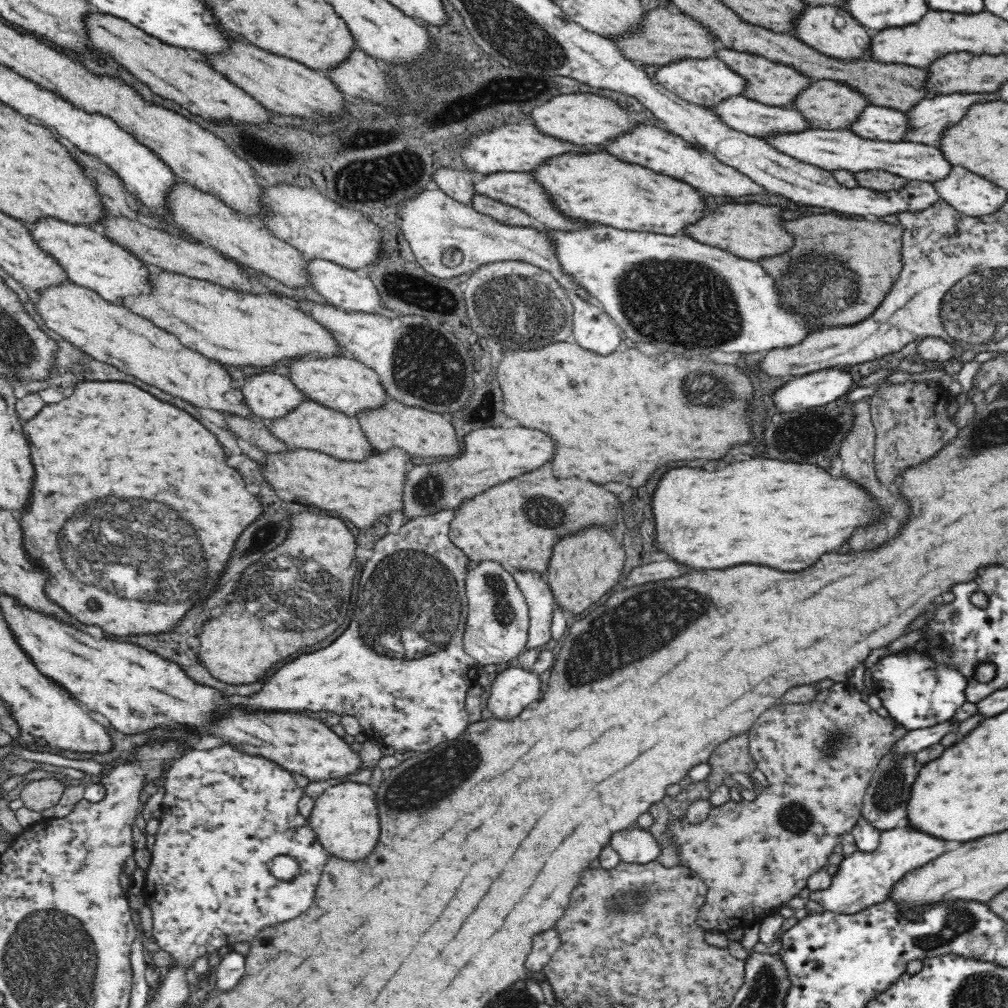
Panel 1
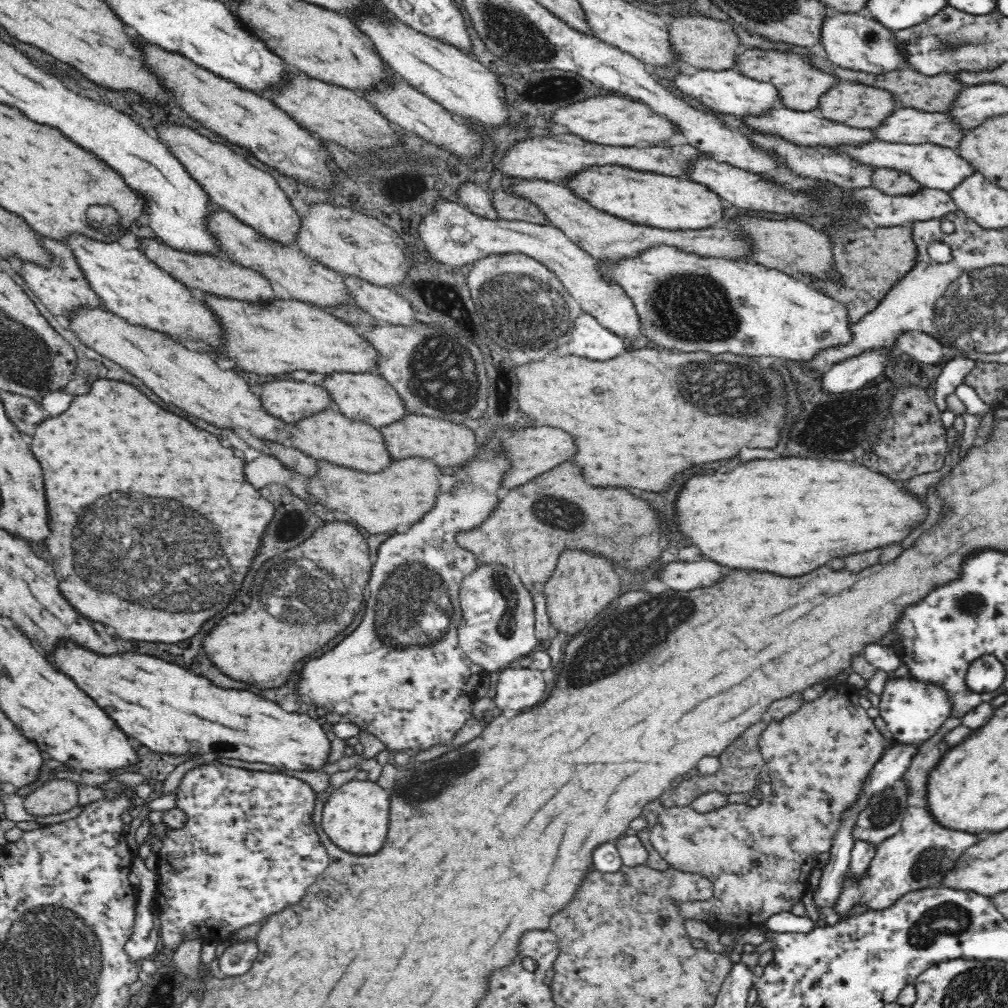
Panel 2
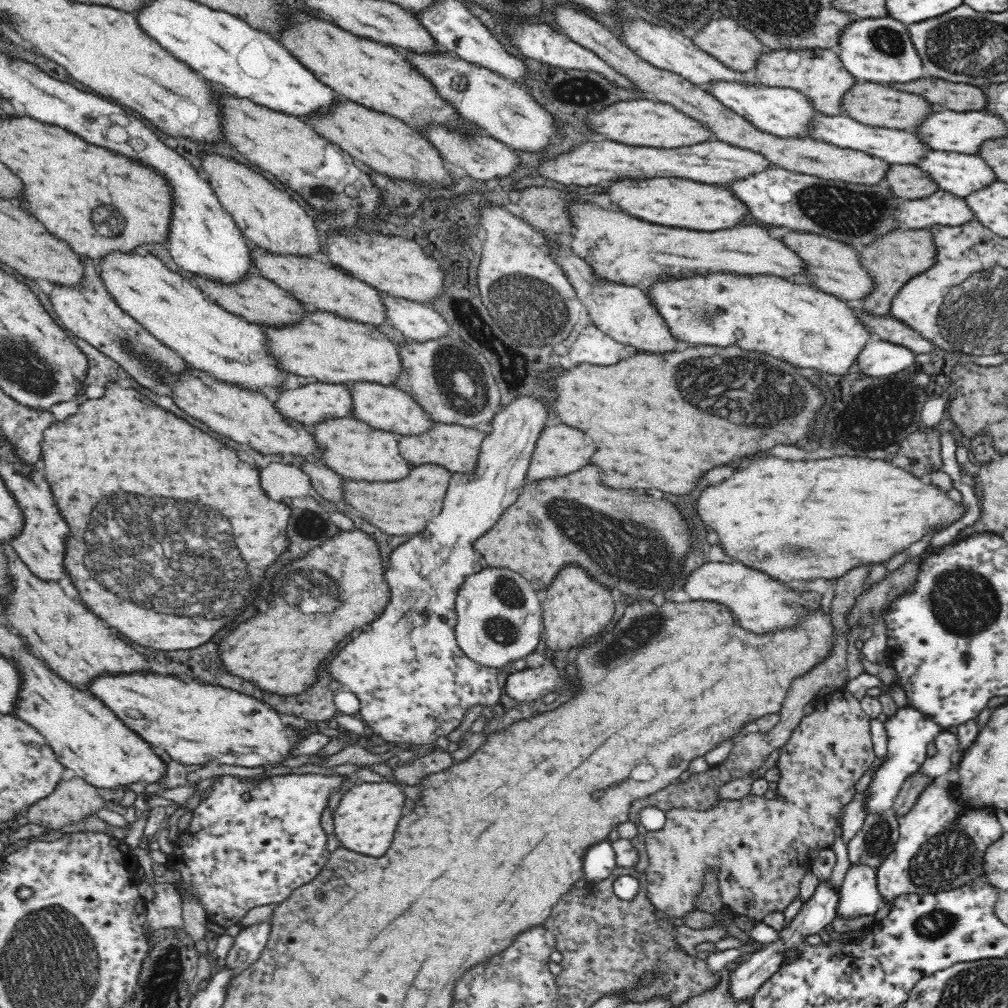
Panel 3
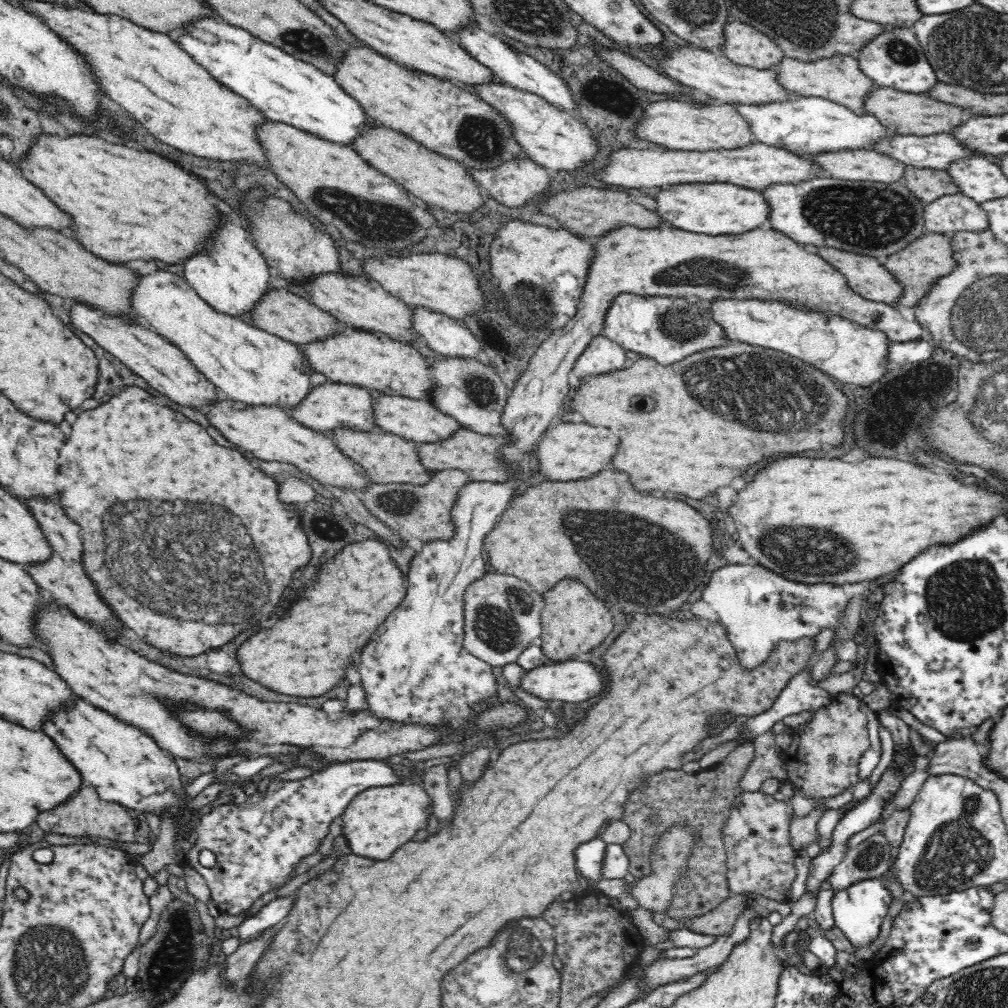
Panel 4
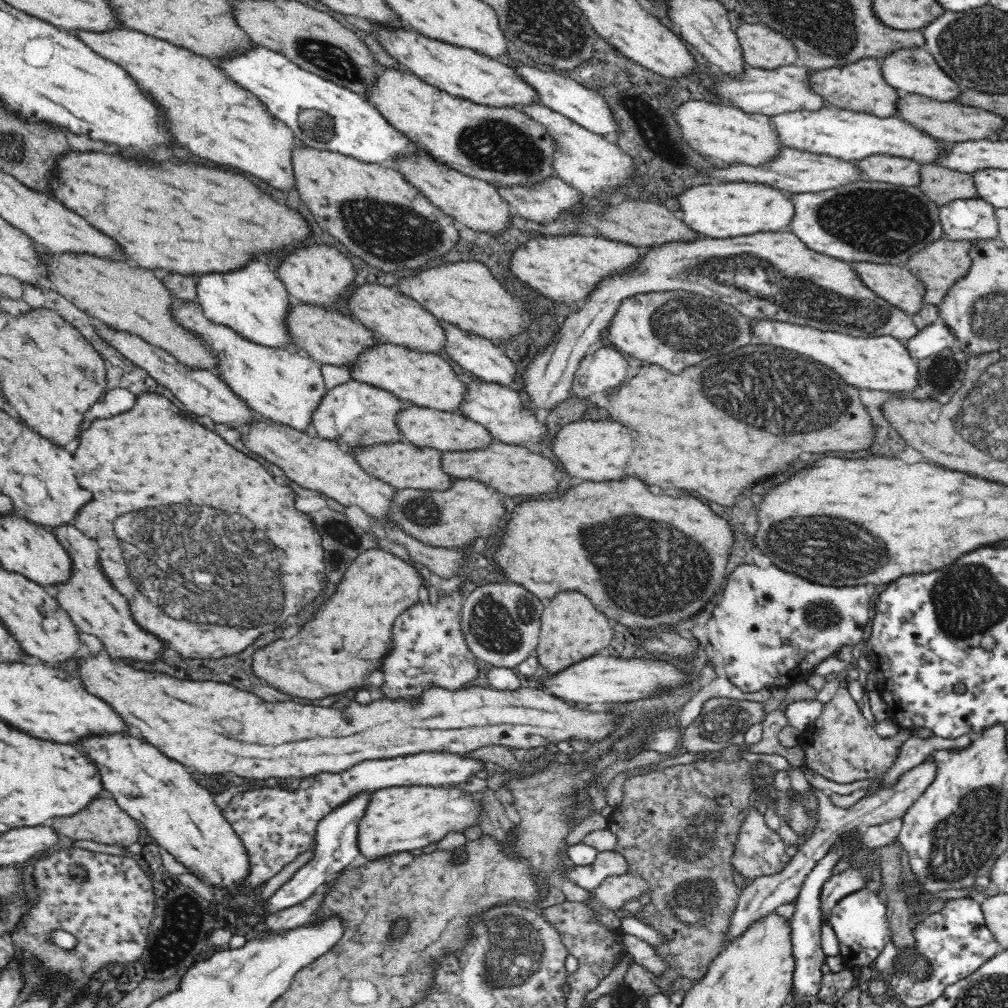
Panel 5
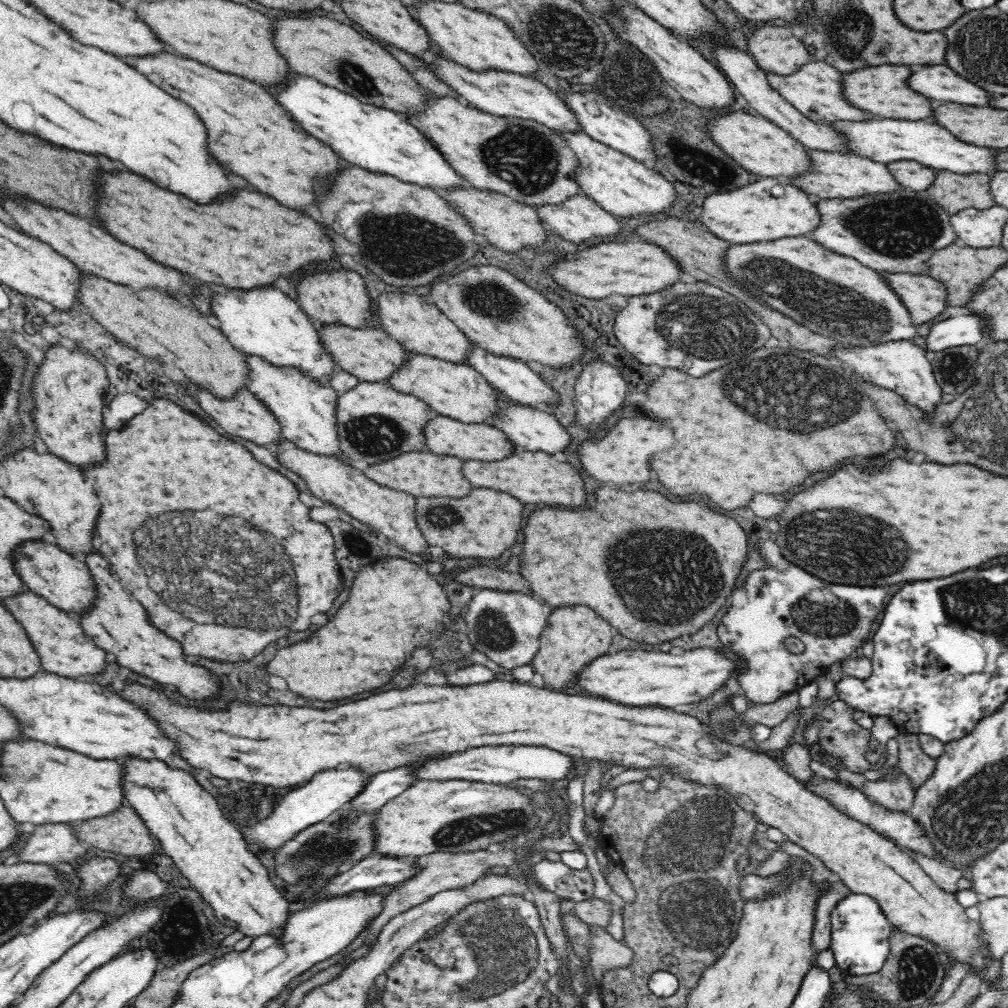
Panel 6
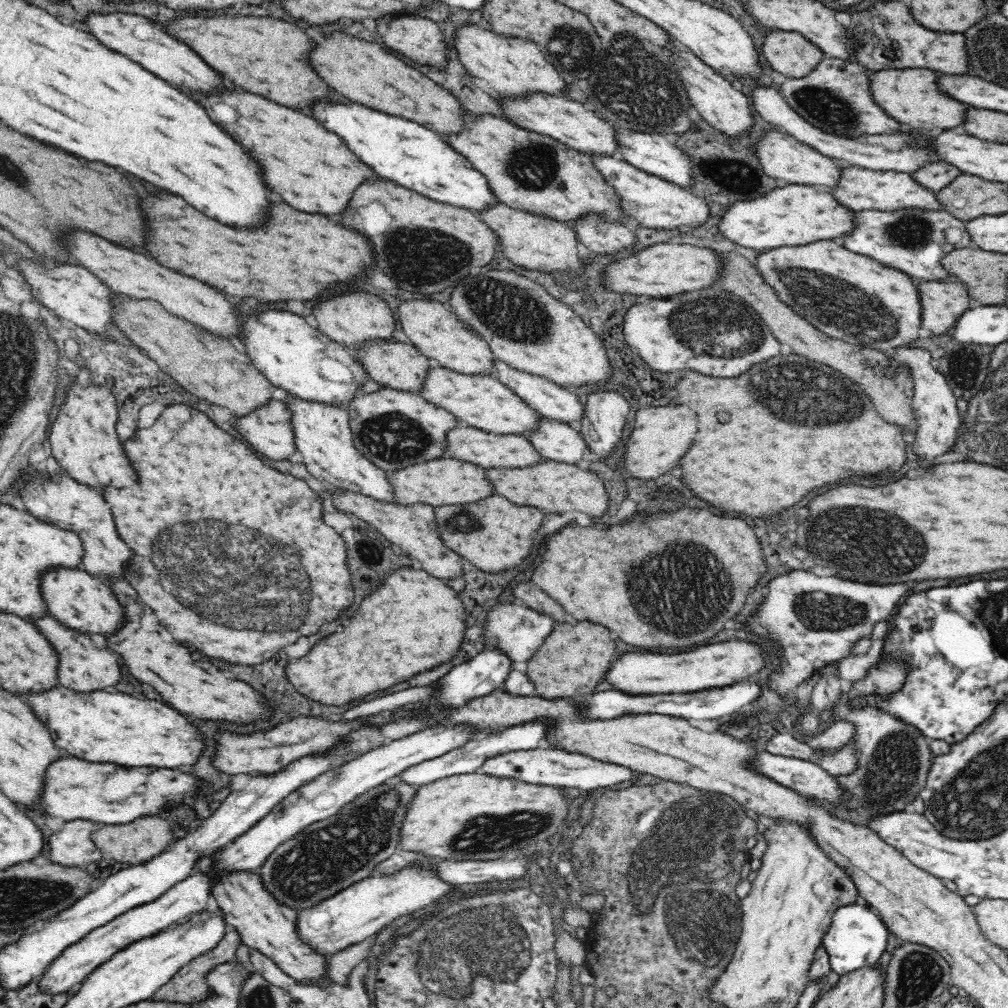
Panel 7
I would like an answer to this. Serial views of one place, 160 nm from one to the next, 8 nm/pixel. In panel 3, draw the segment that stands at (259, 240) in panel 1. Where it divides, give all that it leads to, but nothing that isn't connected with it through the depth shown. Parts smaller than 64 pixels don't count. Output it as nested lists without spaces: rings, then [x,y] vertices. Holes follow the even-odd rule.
[[[260,247],[252,250],[251,257],[260,276],[274,281],[280,288],[287,290],[294,298],[312,309],[334,313],[339,317],[375,327],[383,325],[389,319],[380,290],[330,265],[322,257],[280,256],[268,251],[262,252]]]

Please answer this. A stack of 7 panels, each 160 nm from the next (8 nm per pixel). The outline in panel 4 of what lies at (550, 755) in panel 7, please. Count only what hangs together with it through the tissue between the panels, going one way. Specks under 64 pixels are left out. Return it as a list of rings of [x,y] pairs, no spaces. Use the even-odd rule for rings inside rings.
[[[359,760],[345,763],[334,763],[324,768],[322,772],[314,772],[308,778],[296,781],[272,781],[264,793],[260,806],[255,804],[236,805],[230,796],[215,803],[209,814],[204,814],[197,822],[196,836],[193,837],[193,846],[186,860],[204,878],[211,892],[211,898],[216,902],[221,914],[236,916],[250,906],[266,892],[280,886],[294,870],[294,866],[304,856],[316,853],[316,846],[326,838],[330,825],[335,818],[340,818],[344,809],[363,790],[379,786],[392,786],[409,782],[408,779],[396,773],[393,764],[379,760]],[[202,850],[210,850],[215,854],[215,865],[204,867],[198,861]]]

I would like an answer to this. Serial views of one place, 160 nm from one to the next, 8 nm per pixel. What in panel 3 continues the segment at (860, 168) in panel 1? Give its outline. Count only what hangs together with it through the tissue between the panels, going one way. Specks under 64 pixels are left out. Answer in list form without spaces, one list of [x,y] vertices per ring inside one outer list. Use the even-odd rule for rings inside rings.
[[[932,149],[917,164],[942,190],[964,198],[998,181],[991,166],[979,155],[935,151]]]

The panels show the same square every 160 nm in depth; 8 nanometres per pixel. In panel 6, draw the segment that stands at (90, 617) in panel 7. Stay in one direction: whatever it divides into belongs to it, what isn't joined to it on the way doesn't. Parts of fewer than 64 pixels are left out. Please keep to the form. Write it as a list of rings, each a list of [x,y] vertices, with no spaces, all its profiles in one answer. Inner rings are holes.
[[[28,541],[20,545],[13,555],[15,571],[34,595],[46,599],[50,605],[68,614],[82,616],[93,607],[97,587],[88,565],[82,559],[69,555],[59,545],[46,541]]]

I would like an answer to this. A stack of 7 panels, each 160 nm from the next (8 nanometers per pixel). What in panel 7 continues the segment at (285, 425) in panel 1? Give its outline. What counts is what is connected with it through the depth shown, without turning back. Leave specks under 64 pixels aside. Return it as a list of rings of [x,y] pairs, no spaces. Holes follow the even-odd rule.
[[[449,456],[408,466],[406,470],[398,470],[389,476],[394,487],[394,495],[401,505],[427,504],[433,507],[463,505],[496,495],[494,485],[486,477],[486,470]]]

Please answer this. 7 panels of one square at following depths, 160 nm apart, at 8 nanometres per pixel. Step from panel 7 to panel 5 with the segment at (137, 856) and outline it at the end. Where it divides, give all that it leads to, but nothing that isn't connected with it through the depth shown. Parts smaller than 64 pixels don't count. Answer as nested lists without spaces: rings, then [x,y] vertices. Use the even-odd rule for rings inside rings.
[[[104,790],[104,796],[98,797],[79,813],[73,814],[70,818],[53,818],[50,821],[51,827],[58,833],[73,838],[74,841],[86,840],[99,842],[100,844],[115,844],[122,848],[128,848],[138,844],[140,838],[140,828],[138,821],[134,820],[120,805],[114,797],[106,796],[108,792]]]

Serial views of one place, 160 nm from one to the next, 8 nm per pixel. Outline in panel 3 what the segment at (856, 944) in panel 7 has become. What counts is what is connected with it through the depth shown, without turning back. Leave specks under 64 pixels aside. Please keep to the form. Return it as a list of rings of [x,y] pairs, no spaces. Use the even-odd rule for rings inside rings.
[[[852,865],[838,892],[836,917],[854,919],[875,916],[885,904],[877,887],[877,870],[866,865]]]

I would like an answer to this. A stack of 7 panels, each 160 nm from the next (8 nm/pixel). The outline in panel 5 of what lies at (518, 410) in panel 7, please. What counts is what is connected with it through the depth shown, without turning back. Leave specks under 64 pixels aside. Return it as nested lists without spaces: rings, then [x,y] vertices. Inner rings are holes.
[[[380,343],[366,349],[350,369],[354,380],[389,390],[398,398],[409,401],[411,405],[463,414],[461,402],[467,395],[467,384],[462,381],[462,375],[458,375],[452,365],[436,353]]]

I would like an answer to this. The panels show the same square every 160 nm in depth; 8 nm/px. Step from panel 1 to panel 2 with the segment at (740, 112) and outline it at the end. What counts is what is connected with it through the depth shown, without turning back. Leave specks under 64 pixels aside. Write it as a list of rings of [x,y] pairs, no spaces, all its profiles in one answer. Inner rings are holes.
[[[788,107],[779,108],[780,110],[772,110],[770,116],[764,118],[753,118],[746,116],[746,125],[753,130],[761,130],[768,134],[777,134],[790,142],[795,142],[800,146],[806,145],[822,145],[826,147],[838,148],[840,145],[852,145],[852,147],[861,147],[864,143],[871,143],[879,140],[879,136],[875,134],[872,128],[856,128],[848,126],[844,123],[828,120],[820,116],[817,111],[796,111]]]

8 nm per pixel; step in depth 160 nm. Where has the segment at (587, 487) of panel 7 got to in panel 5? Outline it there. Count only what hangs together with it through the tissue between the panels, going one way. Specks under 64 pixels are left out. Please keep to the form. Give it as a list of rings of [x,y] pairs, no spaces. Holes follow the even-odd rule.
[[[494,441],[487,449],[466,452],[442,452],[442,467],[448,475],[462,480],[482,482],[511,498],[529,499],[540,495],[557,496],[558,466],[548,458],[534,454],[523,445],[509,445]]]

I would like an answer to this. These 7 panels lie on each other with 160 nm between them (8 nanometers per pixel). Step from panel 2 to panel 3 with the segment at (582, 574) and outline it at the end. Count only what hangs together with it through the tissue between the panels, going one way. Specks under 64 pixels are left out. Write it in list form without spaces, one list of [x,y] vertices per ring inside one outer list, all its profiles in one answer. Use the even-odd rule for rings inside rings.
[[[566,566],[556,580],[553,580],[546,590],[546,597],[541,602],[543,610],[543,632],[546,633],[545,644],[556,655],[564,650],[578,648],[586,640],[600,634],[614,614],[614,602],[610,592],[596,584],[582,568]]]

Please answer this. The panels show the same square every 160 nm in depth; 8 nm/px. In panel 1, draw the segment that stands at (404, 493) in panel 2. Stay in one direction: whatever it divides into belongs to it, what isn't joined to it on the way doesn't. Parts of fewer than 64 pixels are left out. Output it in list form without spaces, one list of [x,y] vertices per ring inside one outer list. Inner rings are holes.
[[[294,448],[284,454],[267,454],[264,476],[274,489],[287,490],[298,498],[316,504],[322,511],[332,510],[346,518],[358,529],[372,529],[384,516],[403,512],[403,496],[406,492],[408,472],[414,470],[414,462],[402,449],[377,452],[364,462],[348,462],[334,459],[320,451]]]

